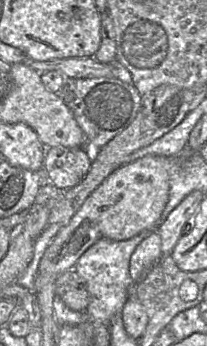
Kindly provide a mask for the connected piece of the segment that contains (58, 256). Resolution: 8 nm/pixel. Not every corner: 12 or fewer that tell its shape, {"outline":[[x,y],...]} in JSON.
{"outline":[[174,158],[112,172],[44,251],[36,294],[98,240],[155,232]]}

